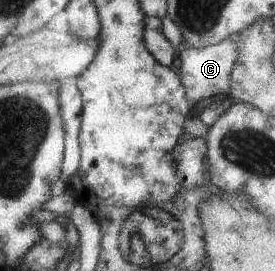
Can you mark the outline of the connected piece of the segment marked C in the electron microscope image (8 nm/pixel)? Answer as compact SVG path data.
M232 37L205 48L184 47L179 53L182 83L187 89L187 98L190 105L196 105L200 99L210 99L210 97L221 97L231 95L232 72L239 58L239 47Z

